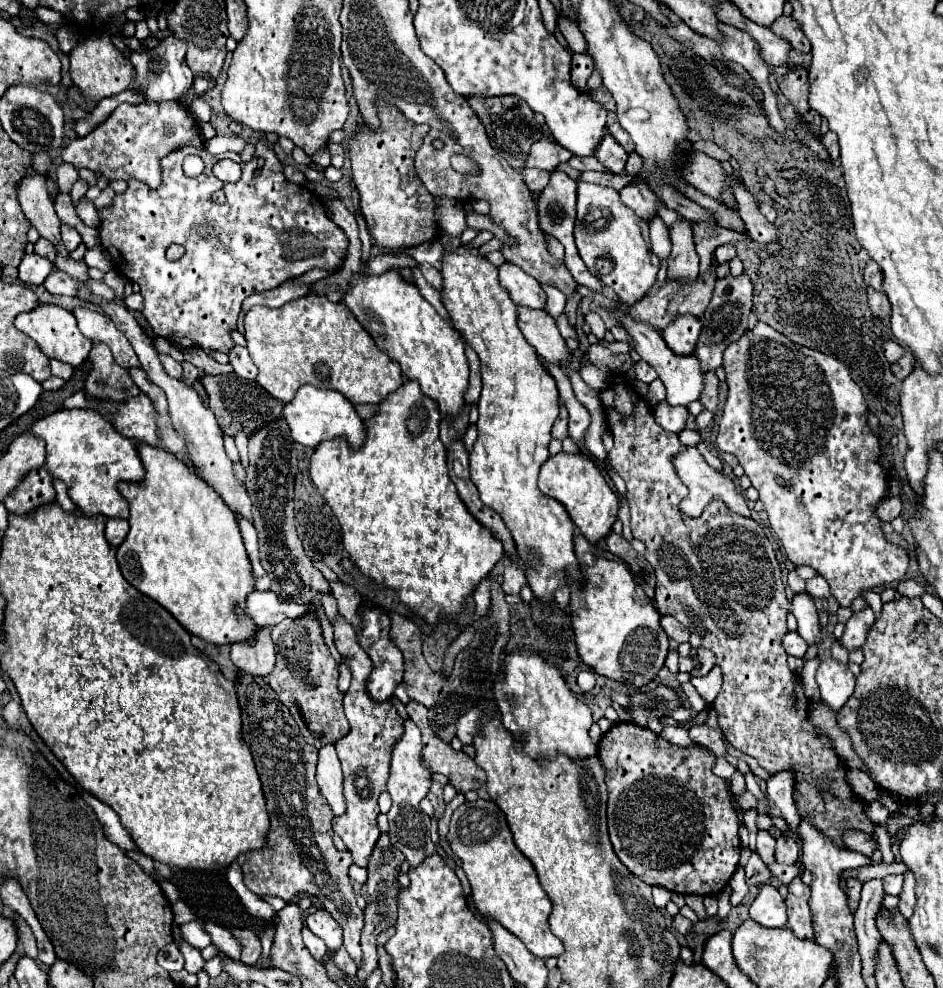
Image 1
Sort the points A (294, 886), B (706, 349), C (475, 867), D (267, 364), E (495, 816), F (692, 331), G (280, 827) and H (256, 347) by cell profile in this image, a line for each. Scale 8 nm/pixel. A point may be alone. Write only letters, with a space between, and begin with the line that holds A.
A G
B
C E
D H
F

